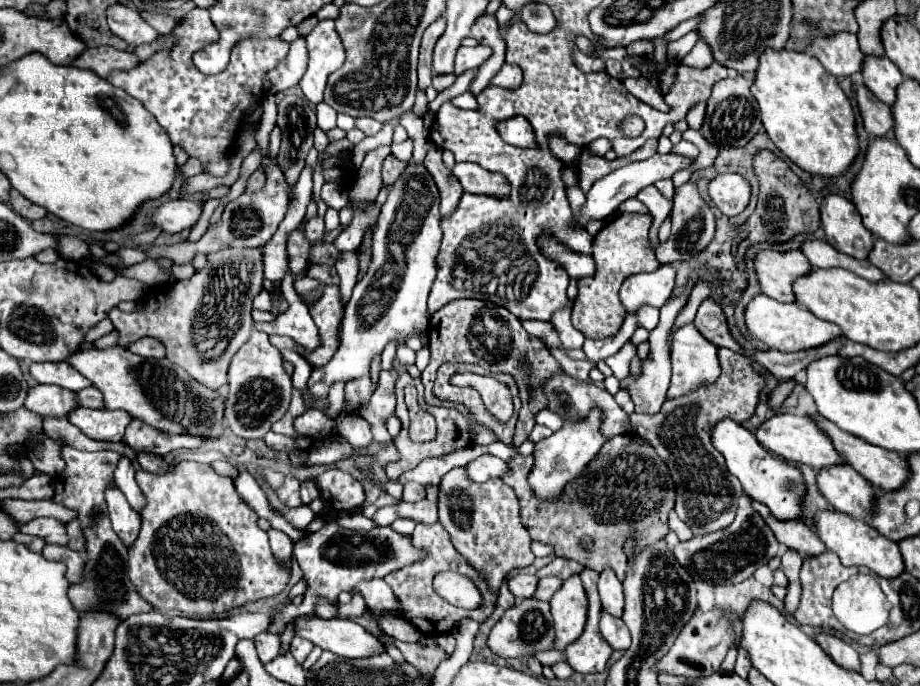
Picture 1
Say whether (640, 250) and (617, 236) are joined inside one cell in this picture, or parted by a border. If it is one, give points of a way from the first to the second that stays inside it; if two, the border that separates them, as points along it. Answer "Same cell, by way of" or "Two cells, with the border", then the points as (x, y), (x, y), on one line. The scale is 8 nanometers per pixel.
Same cell, by way of (625, 249)

